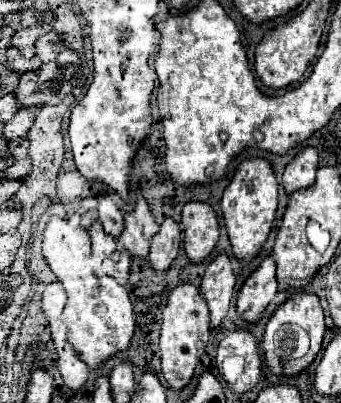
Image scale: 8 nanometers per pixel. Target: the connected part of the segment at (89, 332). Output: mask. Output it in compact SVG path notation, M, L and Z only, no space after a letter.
M50 216L42 238L42 254L68 294L64 316L70 330L70 342L88 368L96 368L108 356L124 350L130 344L136 322L128 290L112 276L100 276L90 268L90 236L86 228L72 226L68 218Z

